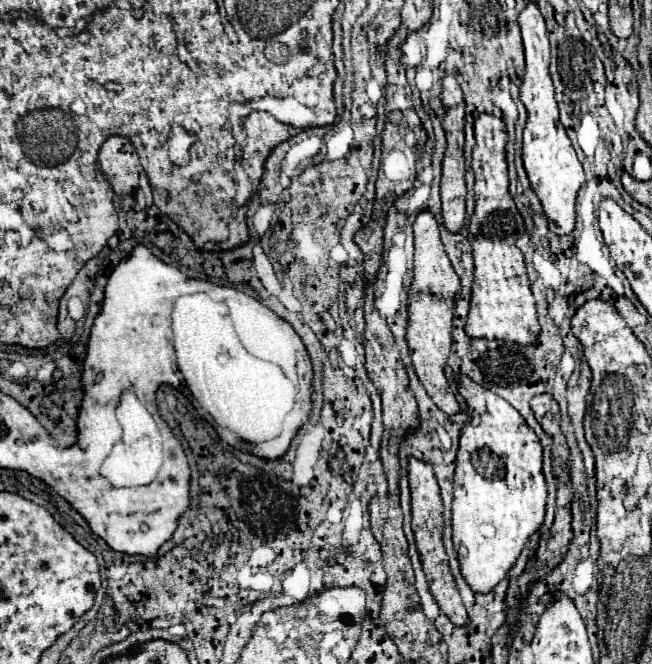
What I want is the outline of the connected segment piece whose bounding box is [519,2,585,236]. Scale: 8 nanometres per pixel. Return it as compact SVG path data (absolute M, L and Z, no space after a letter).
M529 2L519 14L519 26L525 44L525 76L521 82L521 102L527 108L527 126L523 130L523 164L531 188L539 196L545 216L557 234L569 234L575 228L575 198L585 182L583 166L571 146L571 140L559 122L555 86L549 74L549 30L535 2Z

